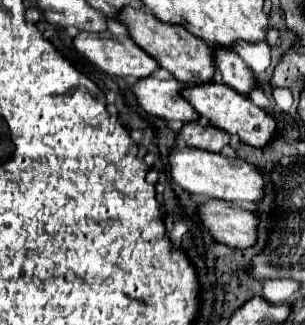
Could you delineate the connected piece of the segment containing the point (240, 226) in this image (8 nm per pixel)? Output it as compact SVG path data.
M207 199L197 207L199 223L229 247L245 249L255 243L257 215L253 207L239 207L221 199Z

